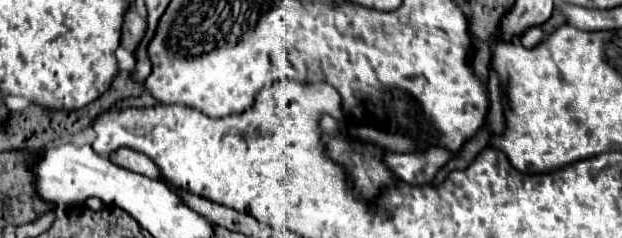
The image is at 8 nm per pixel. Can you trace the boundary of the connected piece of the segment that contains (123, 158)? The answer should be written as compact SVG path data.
M120 147L116 151L112 151L112 155L108 155L112 159L112 163L128 169L128 171L134 171L134 173L140 173L140 175L146 175L150 179L160 179L160 181L166 181L162 175L160 175L160 169L156 167L156 163L152 163L150 159L146 159L146 155L140 155L138 151L132 151L130 147Z

